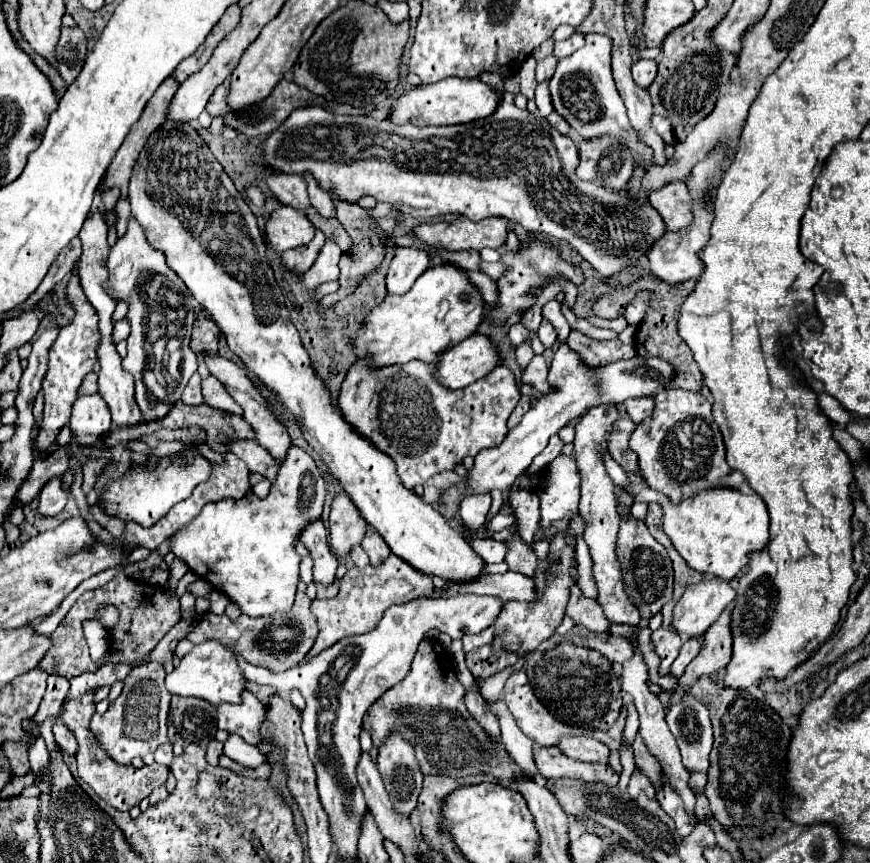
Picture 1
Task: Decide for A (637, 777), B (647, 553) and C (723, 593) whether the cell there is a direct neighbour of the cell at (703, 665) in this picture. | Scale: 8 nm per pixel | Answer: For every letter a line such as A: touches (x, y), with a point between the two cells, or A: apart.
A: apart
B: apart
C: touches (716, 618)

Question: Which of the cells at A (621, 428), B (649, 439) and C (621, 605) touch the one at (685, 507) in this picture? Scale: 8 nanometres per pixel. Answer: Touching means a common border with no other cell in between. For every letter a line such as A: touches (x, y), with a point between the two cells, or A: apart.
A: touches (616, 461)
B: touches (690, 497)
C: touches (607, 472)

